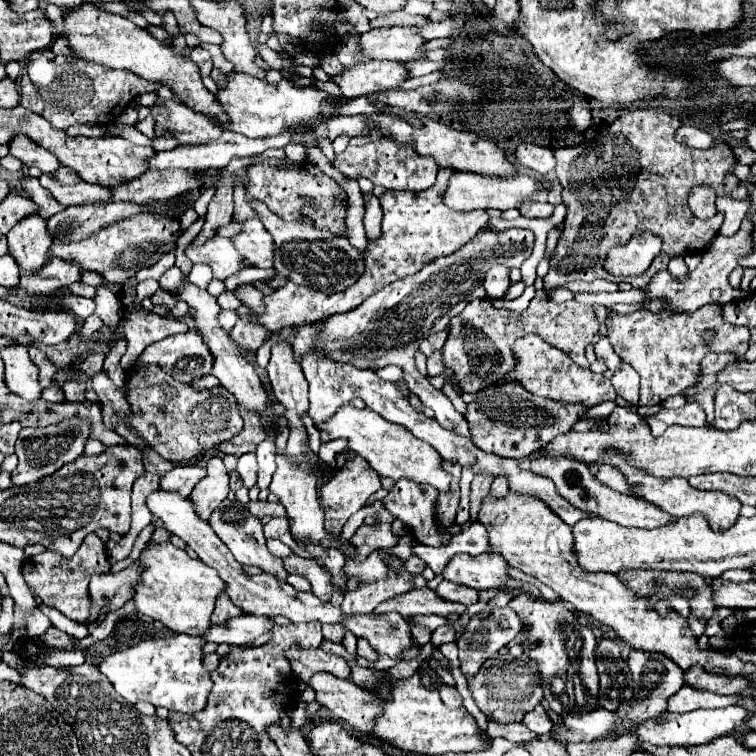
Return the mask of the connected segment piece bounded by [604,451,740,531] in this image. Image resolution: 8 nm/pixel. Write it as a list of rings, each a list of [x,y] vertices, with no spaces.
[[[608,451],[604,455],[604,463],[612,463],[616,469],[620,469],[626,475],[626,479],[628,479],[630,485],[638,485],[638,491],[636,491],[638,497],[642,497],[642,499],[646,499],[646,501],[662,507],[670,515],[684,517],[684,515],[702,513],[708,519],[708,523],[712,523],[712,527],[716,527],[716,531],[726,531],[726,527],[730,523],[734,523],[734,517],[740,515],[740,501],[738,499],[732,499],[730,495],[724,495],[720,491],[700,491],[700,489],[694,489],[682,477],[672,477],[672,479],[652,477],[652,475],[648,475],[648,473],[644,473],[644,471],[632,467],[632,465],[628,465],[622,455],[612,453],[612,451]]]

